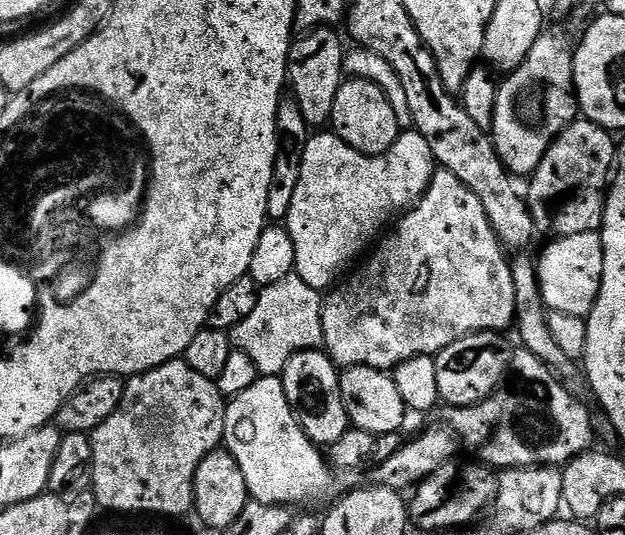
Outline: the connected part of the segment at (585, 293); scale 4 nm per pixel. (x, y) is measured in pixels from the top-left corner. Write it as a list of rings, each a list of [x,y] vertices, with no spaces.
[[[592,230],[585,234],[569,234],[568,236],[560,236],[550,241],[551,245],[543,252],[543,257],[538,257],[537,267],[539,270],[539,285],[541,286],[541,294],[543,300],[546,302],[548,309],[552,312],[560,312],[561,314],[573,314],[574,316],[581,316],[586,318],[593,310],[593,306],[597,302],[597,294],[601,290],[601,278],[605,270],[605,254],[603,253],[603,237],[598,231]]]

